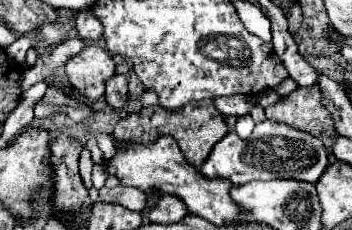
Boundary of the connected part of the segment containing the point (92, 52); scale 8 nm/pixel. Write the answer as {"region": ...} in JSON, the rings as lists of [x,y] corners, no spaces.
{"region":[[[88,45],[66,63],[68,83],[88,99],[104,95],[104,83],[114,75],[114,61],[100,45]]]}

